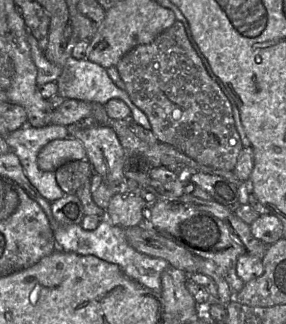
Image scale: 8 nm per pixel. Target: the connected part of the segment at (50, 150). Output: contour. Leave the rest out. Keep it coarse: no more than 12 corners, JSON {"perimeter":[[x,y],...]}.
{"perimeter":[[68,136],[46,144],[38,167],[56,171],[72,160],[84,160],[81,141]]}

